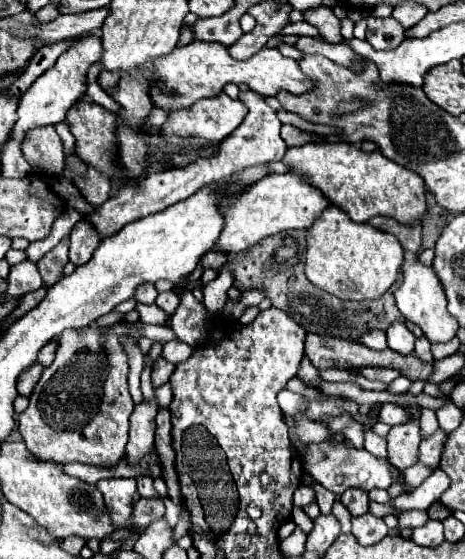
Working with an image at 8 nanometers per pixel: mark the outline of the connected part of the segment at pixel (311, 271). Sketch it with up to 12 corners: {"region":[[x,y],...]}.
{"region":[[337,205],[307,231],[305,273],[339,299],[379,299],[403,247]]}

